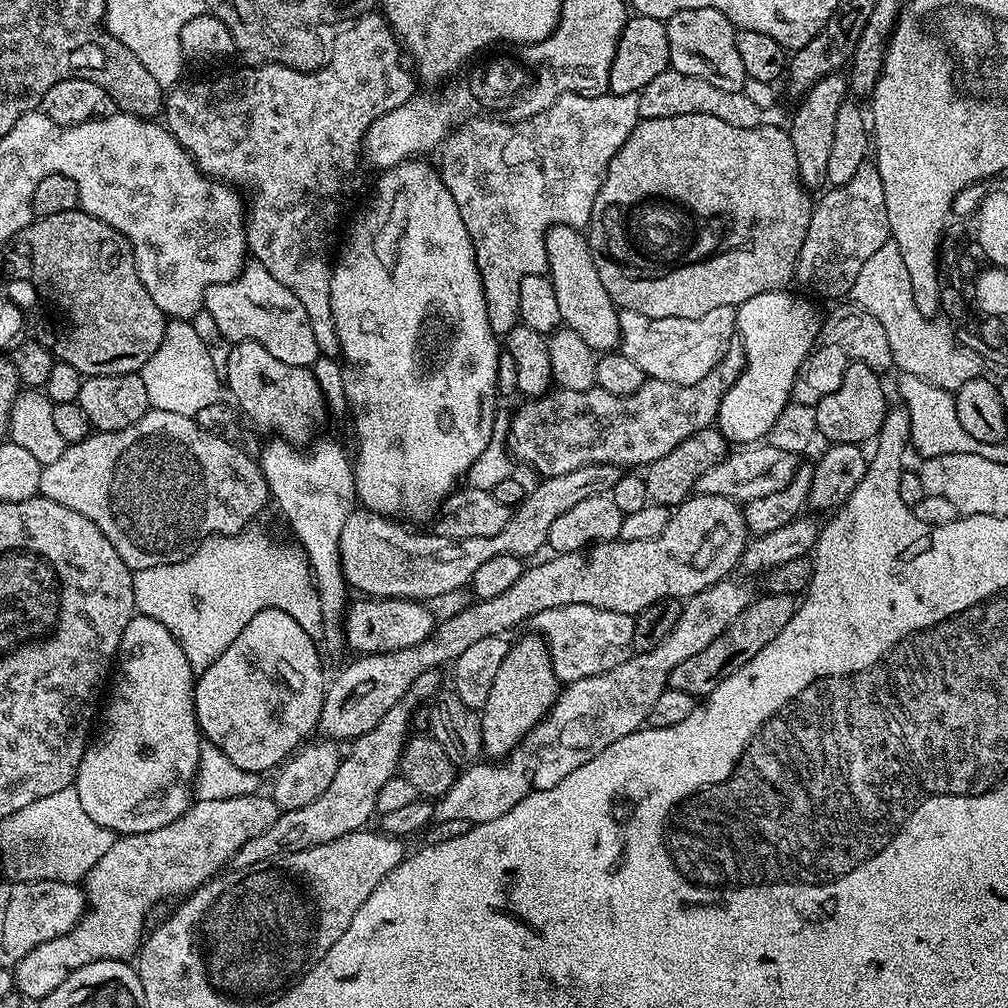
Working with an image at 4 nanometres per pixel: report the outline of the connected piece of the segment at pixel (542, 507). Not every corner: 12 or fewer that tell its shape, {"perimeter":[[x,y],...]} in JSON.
{"perimeter":[[622,475],[545,476],[498,534],[411,532],[360,506],[340,535],[349,589],[433,602],[490,558],[529,558],[550,522]]}

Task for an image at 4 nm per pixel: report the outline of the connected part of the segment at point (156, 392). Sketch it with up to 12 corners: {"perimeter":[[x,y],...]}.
{"perimeter":[[169,319],[138,374],[152,408],[195,418],[222,376],[187,320]]}

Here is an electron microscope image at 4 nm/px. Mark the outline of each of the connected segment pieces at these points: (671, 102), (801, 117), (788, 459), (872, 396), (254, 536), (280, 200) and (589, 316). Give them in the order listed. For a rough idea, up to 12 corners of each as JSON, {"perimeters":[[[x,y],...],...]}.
{"perimeters":[[[671,70],[639,92],[641,120],[710,114],[758,128],[744,91]],[[847,75],[823,76],[787,125],[809,190],[826,181]],[[767,442],[729,451],[695,491],[737,502],[792,481],[797,453]],[[861,360],[815,405],[834,444],[871,441],[890,401]],[[245,530],[132,577],[206,671],[263,608],[313,637],[303,551]],[[376,10],[326,63],[175,85],[166,127],[246,193],[251,259],[340,356],[328,239],[366,130],[417,91]],[[587,235],[544,241],[563,327],[597,354],[619,349],[620,315]]]}

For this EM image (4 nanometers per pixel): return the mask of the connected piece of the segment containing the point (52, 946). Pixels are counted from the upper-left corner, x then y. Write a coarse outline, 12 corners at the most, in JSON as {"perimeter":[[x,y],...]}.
{"perimeter":[[268,794],[196,800],[120,836],[69,932],[14,965],[38,1002],[131,961],[152,907],[207,884],[274,826]]}

